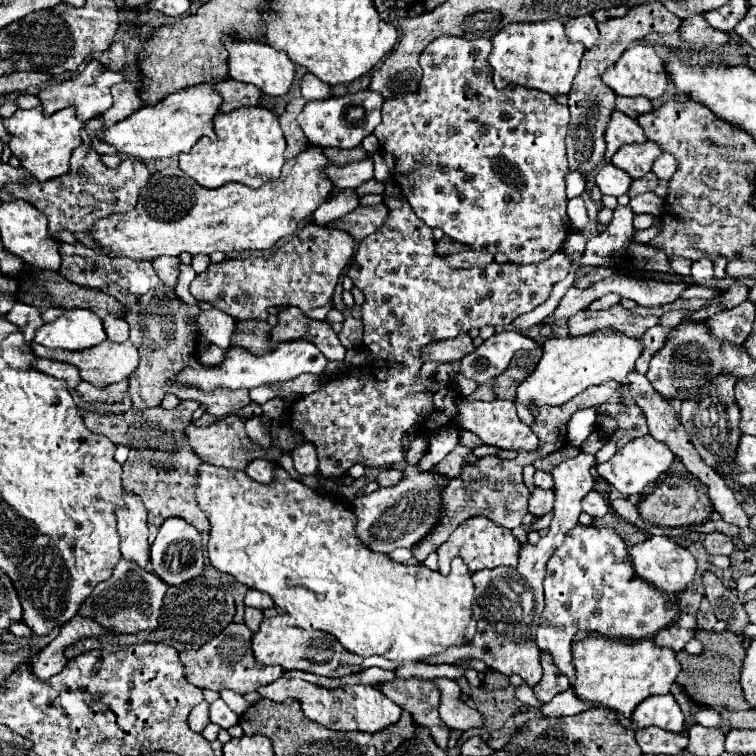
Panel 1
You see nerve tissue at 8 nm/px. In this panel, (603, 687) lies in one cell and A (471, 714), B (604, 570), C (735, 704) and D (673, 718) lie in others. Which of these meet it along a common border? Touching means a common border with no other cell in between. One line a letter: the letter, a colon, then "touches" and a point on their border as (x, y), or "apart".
A: apart
B: touches (626, 639)
C: touches (680, 665)
D: touches (639, 703)

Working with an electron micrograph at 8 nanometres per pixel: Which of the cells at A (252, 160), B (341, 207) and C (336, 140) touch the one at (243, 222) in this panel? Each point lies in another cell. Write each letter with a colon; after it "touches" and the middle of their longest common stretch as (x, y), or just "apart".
A: touches (229, 182)
B: touches (319, 206)
C: touches (318, 145)

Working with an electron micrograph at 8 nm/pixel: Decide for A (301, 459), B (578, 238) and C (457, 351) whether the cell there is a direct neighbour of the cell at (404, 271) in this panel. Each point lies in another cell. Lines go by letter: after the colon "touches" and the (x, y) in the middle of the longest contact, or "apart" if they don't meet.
A: touches (316, 451)
B: touches (567, 258)
C: touches (438, 340)

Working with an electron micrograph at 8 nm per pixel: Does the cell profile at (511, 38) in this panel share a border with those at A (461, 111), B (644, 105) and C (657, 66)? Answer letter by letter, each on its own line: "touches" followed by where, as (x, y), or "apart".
A: touches (511, 83)
B: apart
C: apart

